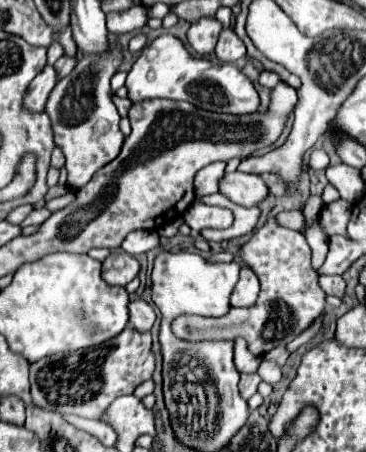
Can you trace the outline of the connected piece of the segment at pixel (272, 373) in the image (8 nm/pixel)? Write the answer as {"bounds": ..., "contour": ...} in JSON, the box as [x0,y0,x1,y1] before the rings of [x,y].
{"bounds":[257,362,281,384],"contour":[[[261,362],[259,366],[259,372],[257,372],[265,382],[269,384],[277,384],[281,380],[281,368],[275,364],[275,362]]]}

